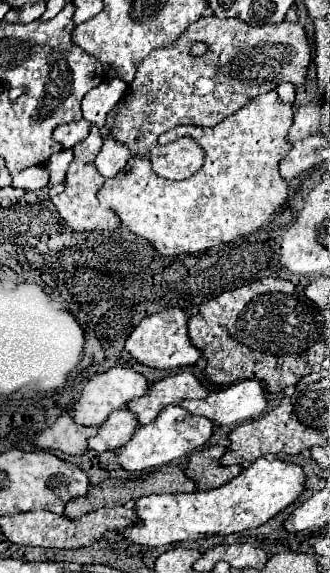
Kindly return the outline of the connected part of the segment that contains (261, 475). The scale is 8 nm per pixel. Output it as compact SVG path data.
M256 459L238 477L210 491L194 491L184 495L148 495L136 501L140 521L128 527L124 537L132 543L162 547L206 535L230 535L244 529L256 529L274 515L290 507L306 489L306 473L302 465L280 459Z

